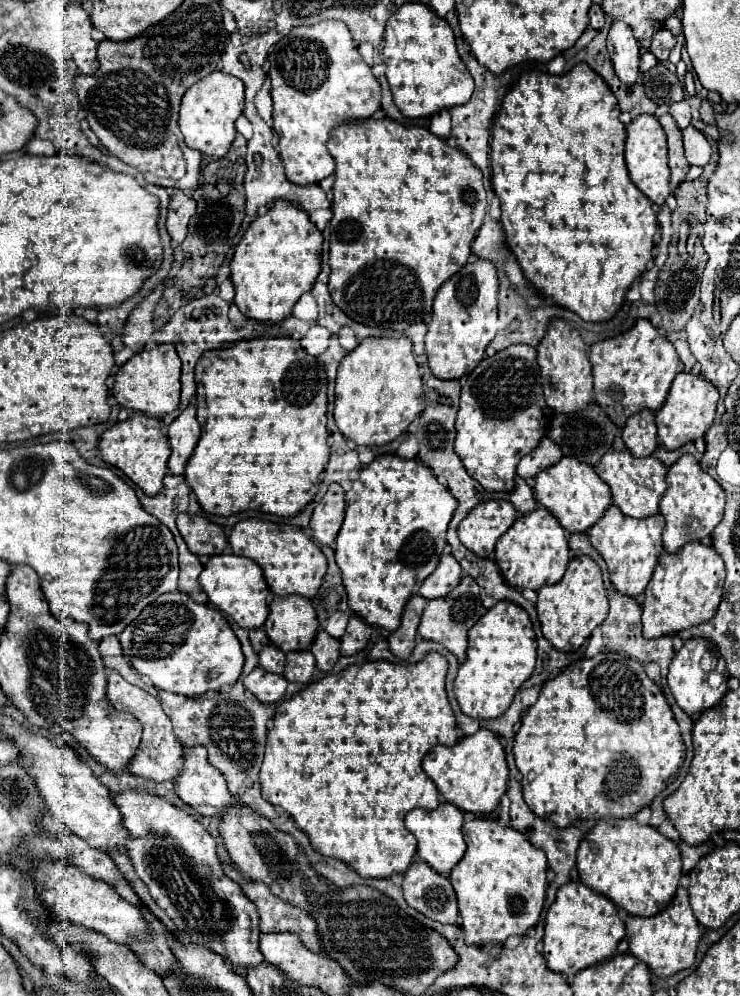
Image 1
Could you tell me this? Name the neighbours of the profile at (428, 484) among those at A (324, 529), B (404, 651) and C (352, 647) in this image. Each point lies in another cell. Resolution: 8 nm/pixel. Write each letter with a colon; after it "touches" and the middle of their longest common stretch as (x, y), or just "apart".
A: touches (343, 520)
B: touches (402, 613)
C: touches (363, 620)

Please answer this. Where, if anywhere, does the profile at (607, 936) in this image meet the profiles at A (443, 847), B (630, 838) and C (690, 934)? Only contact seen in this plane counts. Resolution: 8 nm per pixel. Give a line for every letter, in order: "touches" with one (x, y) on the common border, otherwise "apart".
A: apart
B: touches (598, 893)
C: touches (624, 929)

